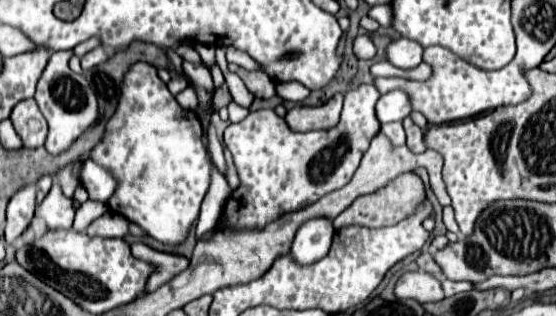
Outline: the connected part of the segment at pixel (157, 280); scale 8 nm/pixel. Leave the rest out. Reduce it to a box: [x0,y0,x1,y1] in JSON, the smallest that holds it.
[131,242,189,294]

